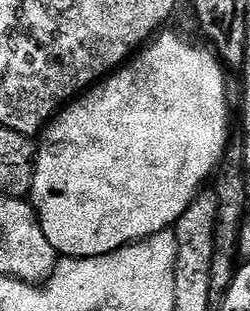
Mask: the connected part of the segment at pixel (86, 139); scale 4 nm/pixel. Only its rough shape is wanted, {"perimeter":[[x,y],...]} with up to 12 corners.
{"perimeter":[[161,31],[57,112],[61,257],[169,231],[230,143],[226,69]]}

